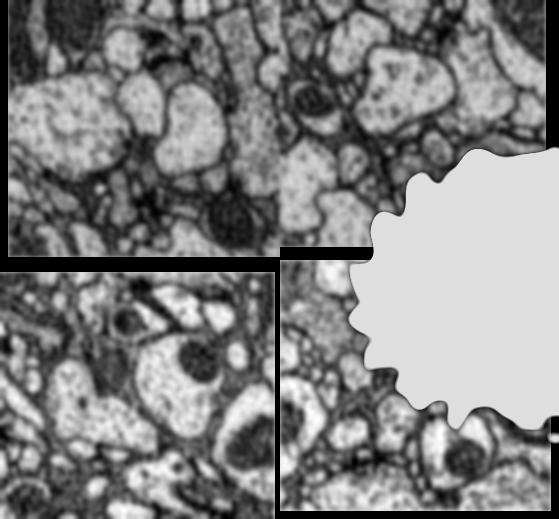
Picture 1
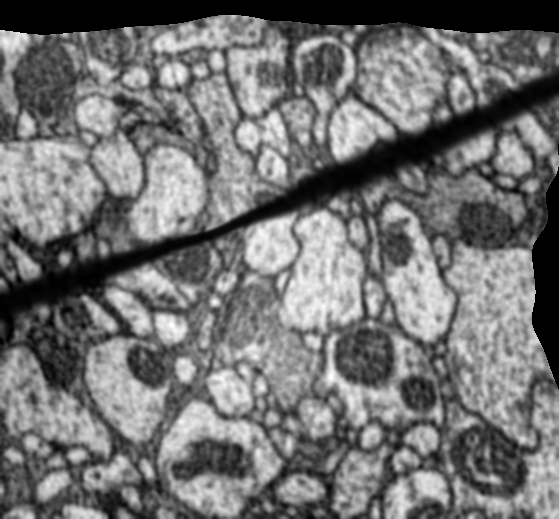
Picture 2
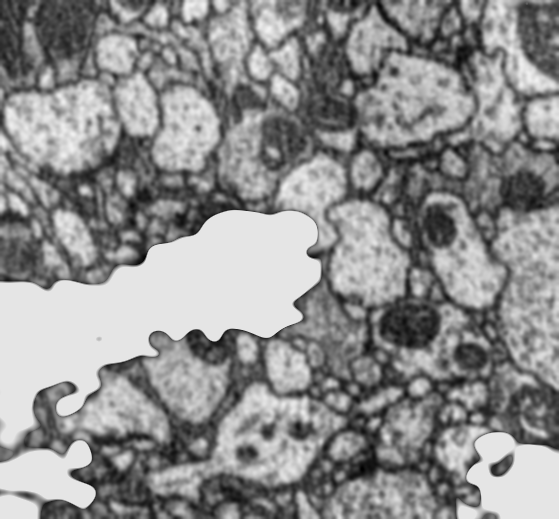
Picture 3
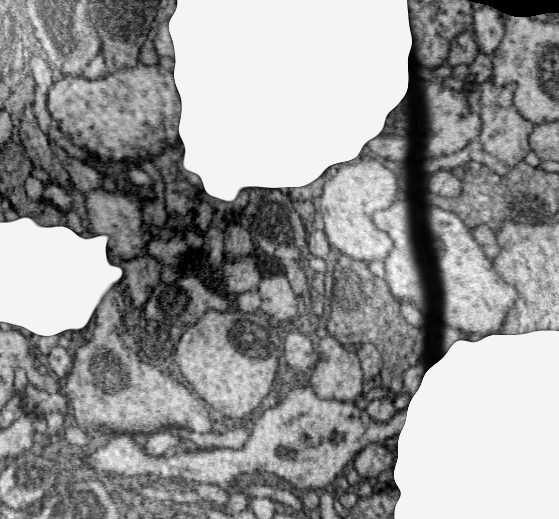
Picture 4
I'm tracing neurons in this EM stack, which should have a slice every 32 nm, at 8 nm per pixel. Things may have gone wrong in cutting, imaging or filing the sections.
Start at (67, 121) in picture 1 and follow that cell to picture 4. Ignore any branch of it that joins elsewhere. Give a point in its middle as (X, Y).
(127, 116)

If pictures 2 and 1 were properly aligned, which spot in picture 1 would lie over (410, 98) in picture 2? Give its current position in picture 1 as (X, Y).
(410, 0)

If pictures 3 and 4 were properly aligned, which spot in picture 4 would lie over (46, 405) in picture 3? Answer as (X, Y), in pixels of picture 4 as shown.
(67, 396)

